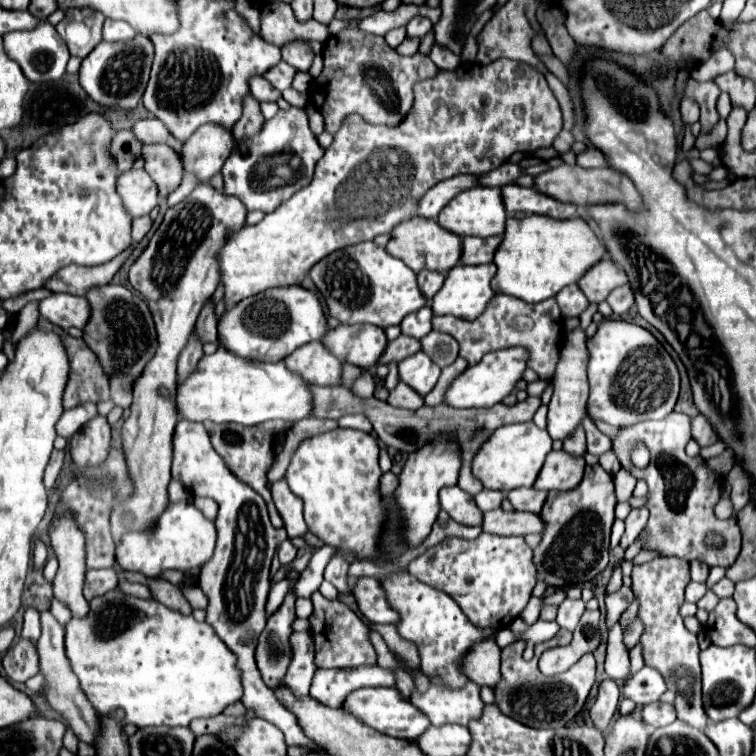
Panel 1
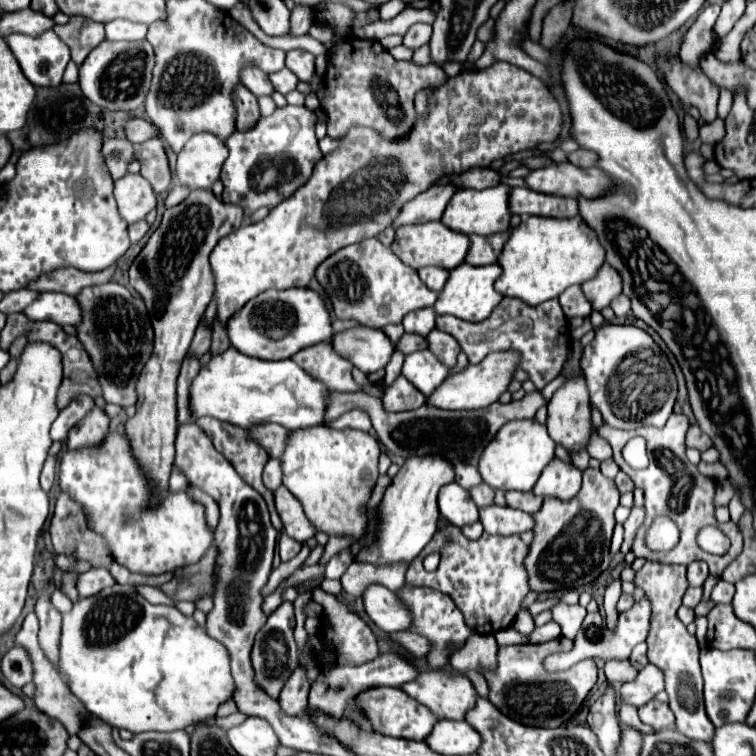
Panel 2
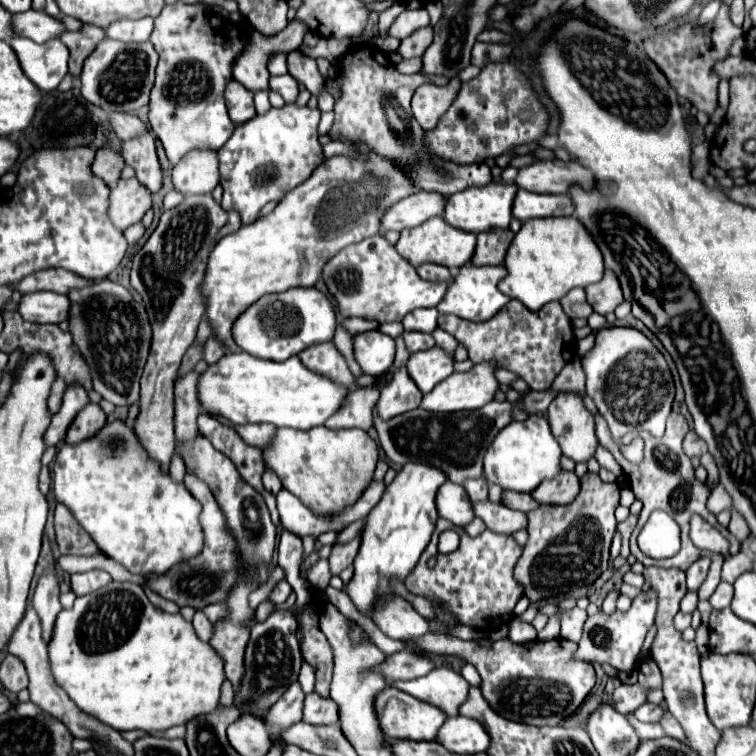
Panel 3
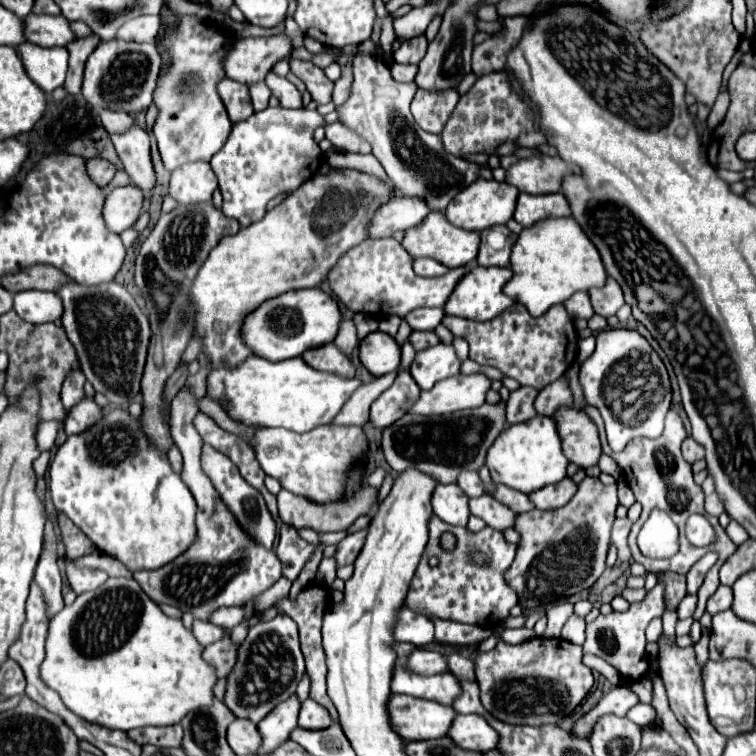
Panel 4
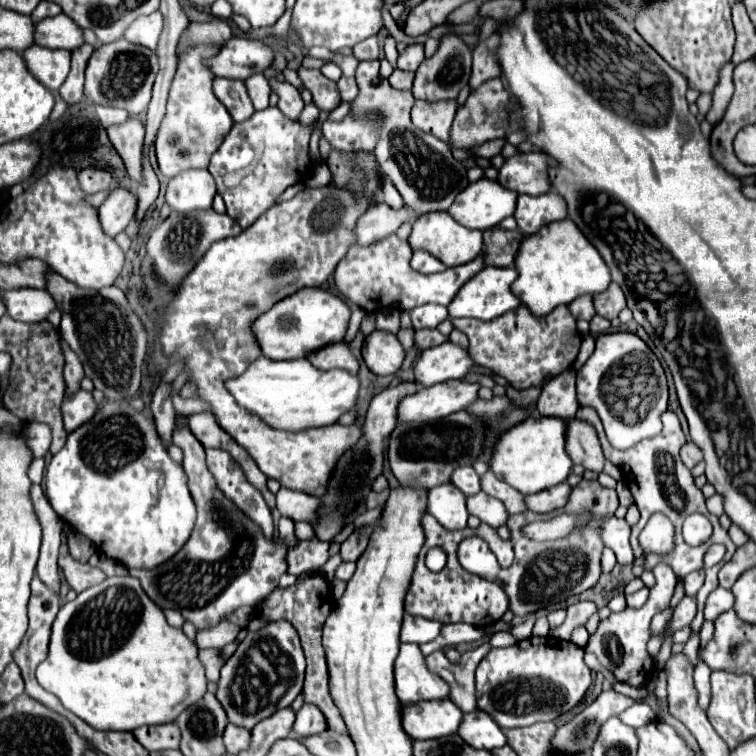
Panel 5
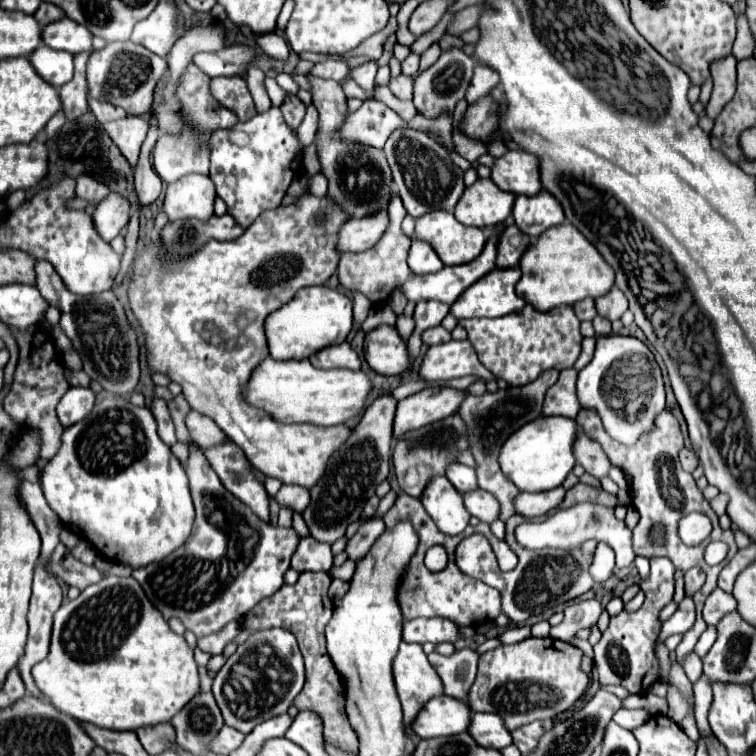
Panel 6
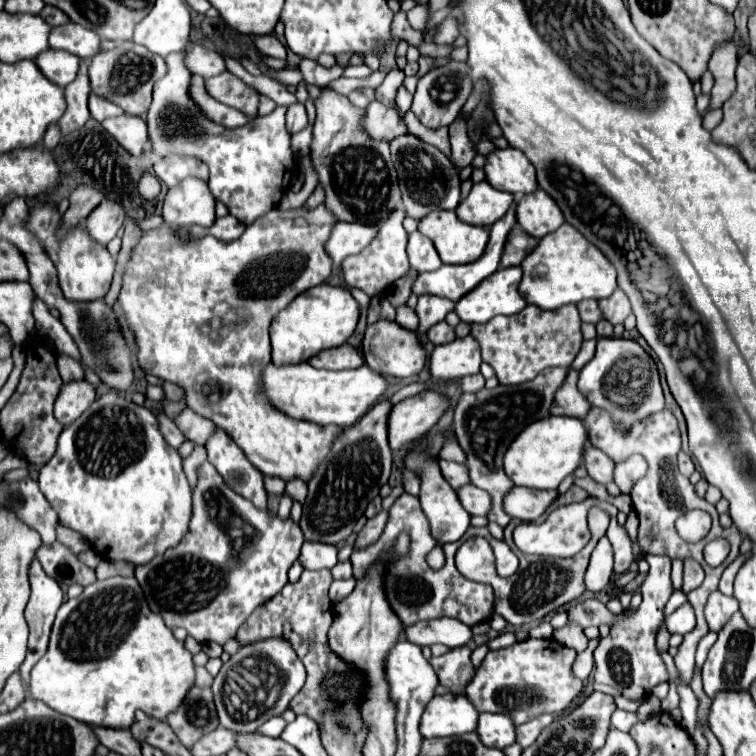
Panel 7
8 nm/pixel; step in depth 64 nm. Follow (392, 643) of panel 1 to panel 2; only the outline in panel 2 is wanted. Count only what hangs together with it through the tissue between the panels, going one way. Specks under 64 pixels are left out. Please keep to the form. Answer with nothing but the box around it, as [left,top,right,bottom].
[390,632,432,656]

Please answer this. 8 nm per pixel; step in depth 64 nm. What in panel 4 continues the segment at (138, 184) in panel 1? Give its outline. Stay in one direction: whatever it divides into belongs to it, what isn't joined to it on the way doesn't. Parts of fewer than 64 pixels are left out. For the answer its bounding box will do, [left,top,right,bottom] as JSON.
[102,186,144,234]

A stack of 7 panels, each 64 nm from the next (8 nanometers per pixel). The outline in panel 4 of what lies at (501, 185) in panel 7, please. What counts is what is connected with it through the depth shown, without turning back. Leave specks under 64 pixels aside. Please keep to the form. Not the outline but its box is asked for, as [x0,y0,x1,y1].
[506,154,572,194]

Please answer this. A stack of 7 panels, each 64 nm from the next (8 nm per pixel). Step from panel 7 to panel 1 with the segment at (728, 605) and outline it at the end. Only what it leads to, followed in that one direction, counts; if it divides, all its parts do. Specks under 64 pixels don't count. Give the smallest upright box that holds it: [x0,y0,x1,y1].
[712,578,734,600]

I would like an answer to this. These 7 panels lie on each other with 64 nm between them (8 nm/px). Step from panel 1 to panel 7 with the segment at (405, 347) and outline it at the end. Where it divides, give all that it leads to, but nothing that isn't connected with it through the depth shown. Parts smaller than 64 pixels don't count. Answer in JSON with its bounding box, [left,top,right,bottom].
[428,320,456,344]

